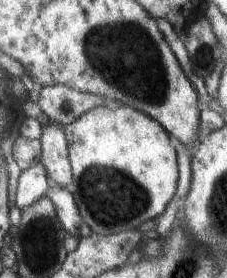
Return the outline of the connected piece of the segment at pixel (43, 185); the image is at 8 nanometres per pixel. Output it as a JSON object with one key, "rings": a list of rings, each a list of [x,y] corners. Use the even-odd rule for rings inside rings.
{"rings":[[[39,162],[20,173],[16,193],[16,206],[21,210],[33,205],[50,190],[44,165]]]}

